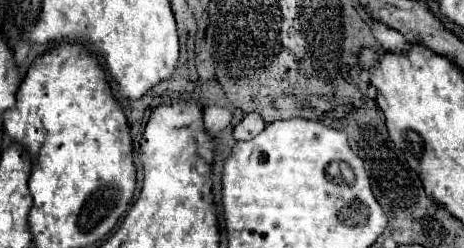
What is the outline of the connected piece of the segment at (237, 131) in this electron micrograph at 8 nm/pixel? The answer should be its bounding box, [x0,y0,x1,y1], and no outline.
[234,114,264,140]

